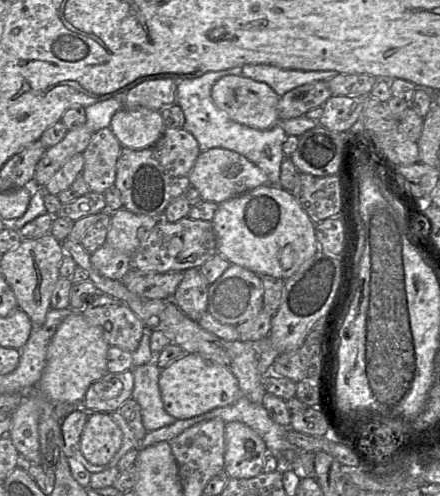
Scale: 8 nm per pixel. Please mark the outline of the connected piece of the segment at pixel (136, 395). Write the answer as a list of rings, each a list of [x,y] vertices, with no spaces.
[[[154,361],[132,368],[134,376],[132,398],[140,406],[142,422],[147,432],[176,421],[163,407],[158,383],[160,371]]]

